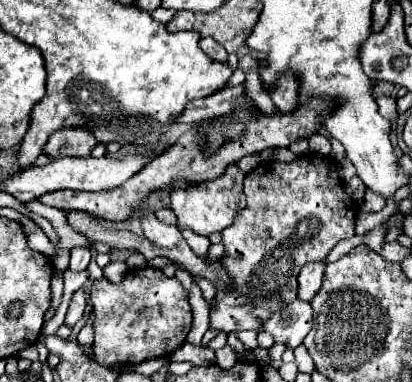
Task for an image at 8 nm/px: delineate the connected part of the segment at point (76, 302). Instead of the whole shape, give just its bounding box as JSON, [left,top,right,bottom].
[64,291,86,327]

